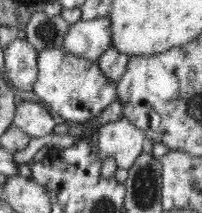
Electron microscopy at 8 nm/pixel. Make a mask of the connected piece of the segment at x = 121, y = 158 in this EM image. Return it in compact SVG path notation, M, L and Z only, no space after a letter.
M126 118L102 125L97 136L101 163L111 156L121 169L134 164L147 140L145 132Z

